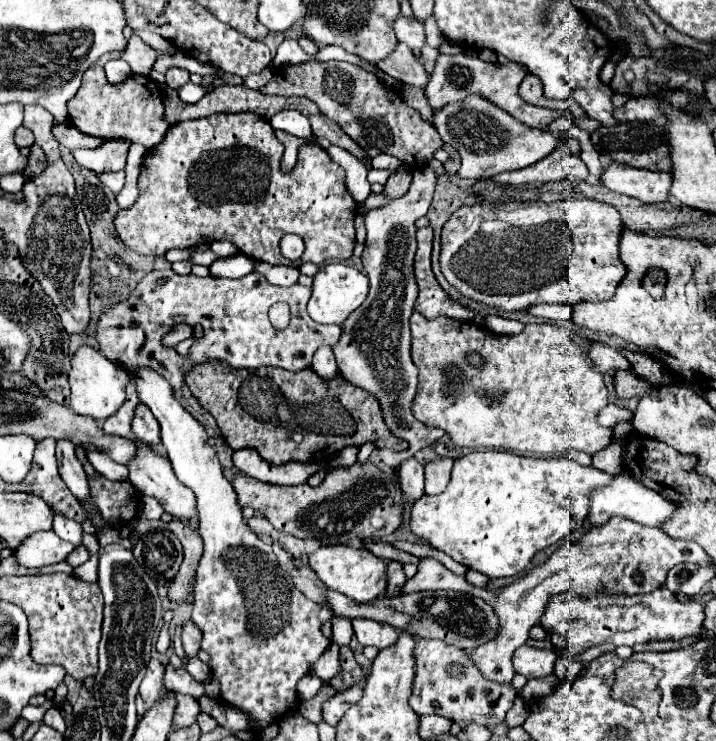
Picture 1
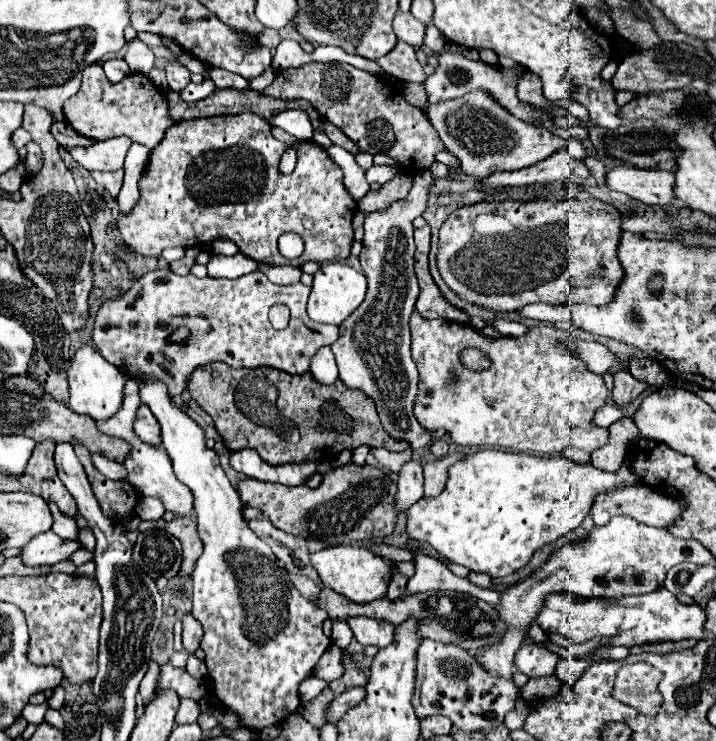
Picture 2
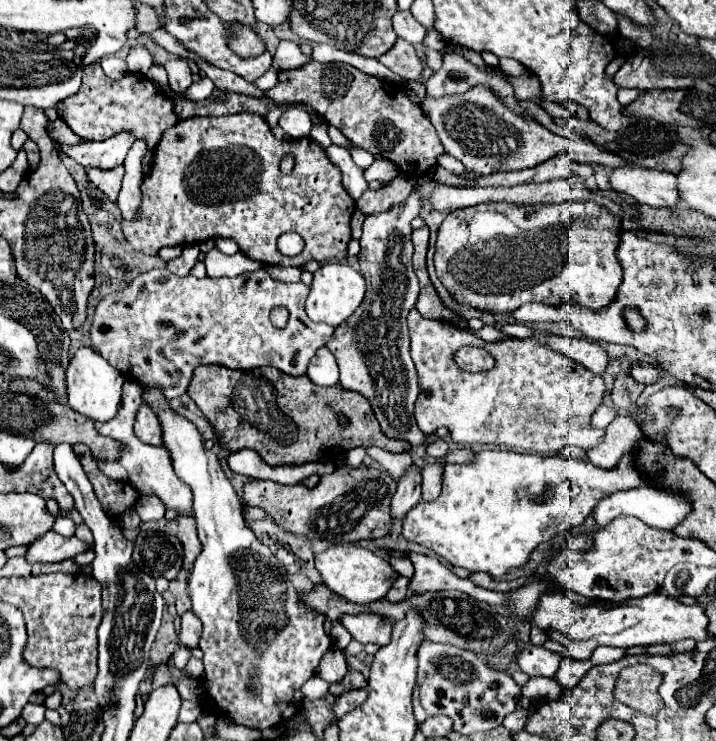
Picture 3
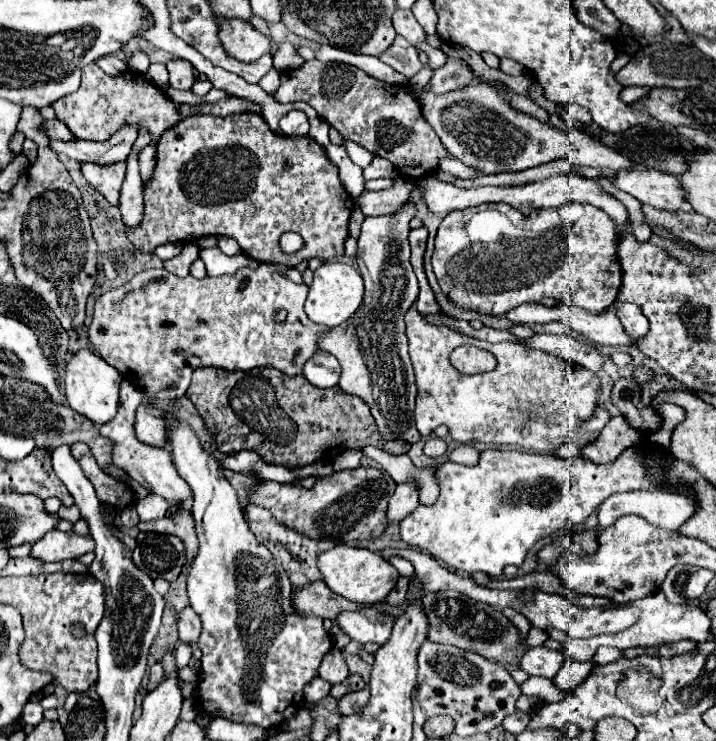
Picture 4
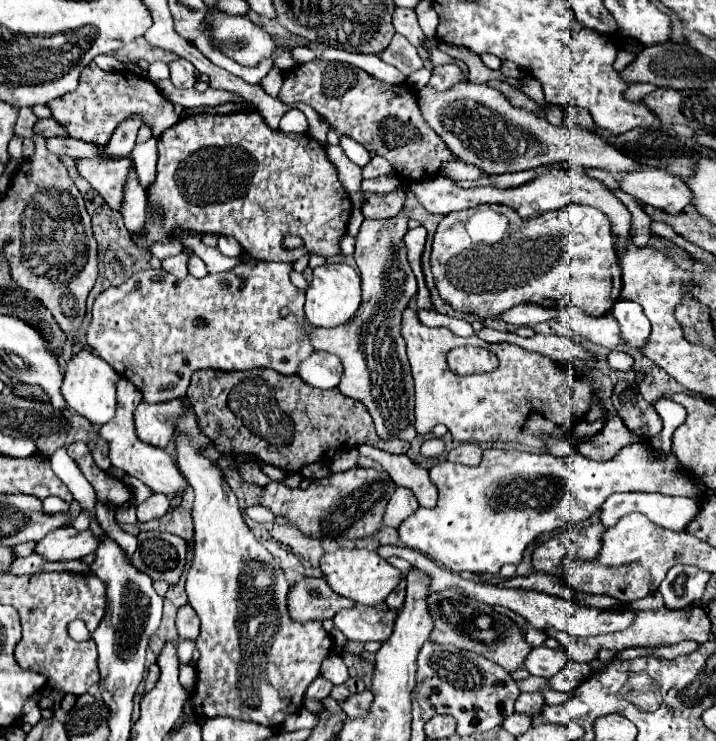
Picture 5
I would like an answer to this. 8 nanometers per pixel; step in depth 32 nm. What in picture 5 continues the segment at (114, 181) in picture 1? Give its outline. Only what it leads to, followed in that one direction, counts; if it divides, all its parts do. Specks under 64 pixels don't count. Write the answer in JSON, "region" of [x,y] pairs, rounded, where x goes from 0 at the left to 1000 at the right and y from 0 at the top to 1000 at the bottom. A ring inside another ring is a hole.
{"region":[[[182,213],[109,216],[109,229],[126,246],[126,251],[151,273],[154,281],[168,283],[173,246],[182,229]]]}

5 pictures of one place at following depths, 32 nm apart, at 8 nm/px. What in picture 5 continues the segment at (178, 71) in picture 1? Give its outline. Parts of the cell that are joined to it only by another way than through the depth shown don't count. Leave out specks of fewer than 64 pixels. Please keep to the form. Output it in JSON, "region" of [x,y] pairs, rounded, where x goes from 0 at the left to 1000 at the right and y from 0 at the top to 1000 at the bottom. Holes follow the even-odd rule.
{"region":[[[243,81],[235,86],[237,108],[246,119],[268,119],[274,111],[274,92],[263,81]]]}

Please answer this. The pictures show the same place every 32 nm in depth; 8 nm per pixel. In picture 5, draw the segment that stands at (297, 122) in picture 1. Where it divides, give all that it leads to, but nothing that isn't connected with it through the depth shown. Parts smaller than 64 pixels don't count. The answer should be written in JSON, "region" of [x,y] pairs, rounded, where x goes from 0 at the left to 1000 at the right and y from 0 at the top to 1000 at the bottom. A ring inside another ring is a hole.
{"region":[[[413,146],[399,151],[391,162],[391,175],[405,178],[405,181],[427,181],[430,178],[430,162],[427,162],[425,151],[419,151]]]}

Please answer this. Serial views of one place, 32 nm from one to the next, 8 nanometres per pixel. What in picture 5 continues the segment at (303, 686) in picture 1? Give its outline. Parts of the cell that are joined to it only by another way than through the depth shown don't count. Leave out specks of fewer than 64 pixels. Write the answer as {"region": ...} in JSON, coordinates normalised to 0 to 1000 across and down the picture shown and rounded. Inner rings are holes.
{"region":[[[444,912],[444,915],[430,926],[427,939],[436,942],[436,945],[453,945],[453,942],[461,937],[461,931],[464,931],[464,920],[458,920],[458,918],[453,918],[450,912]]]}

